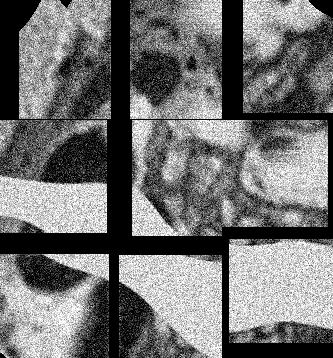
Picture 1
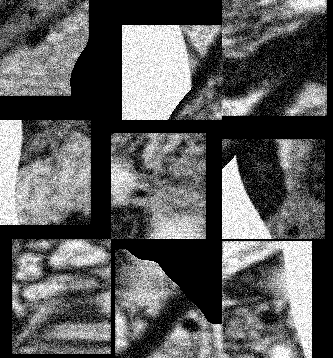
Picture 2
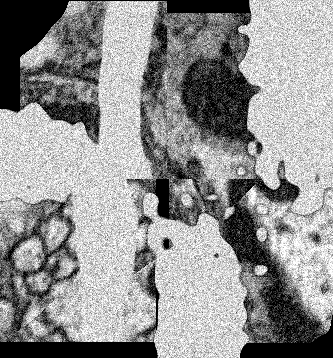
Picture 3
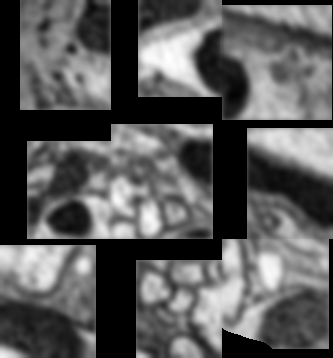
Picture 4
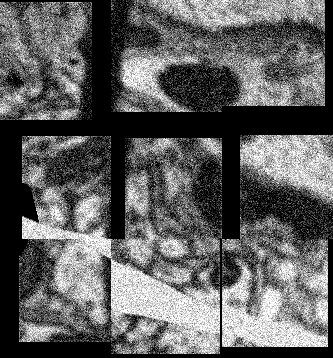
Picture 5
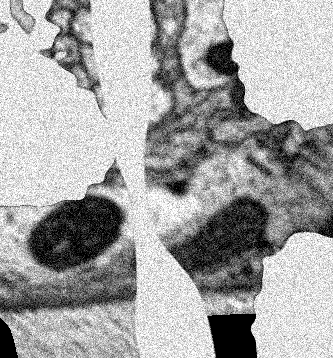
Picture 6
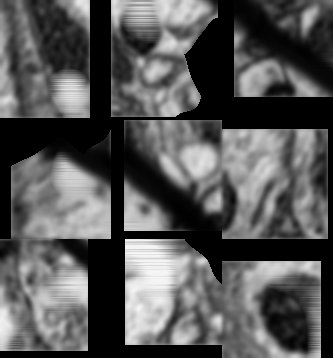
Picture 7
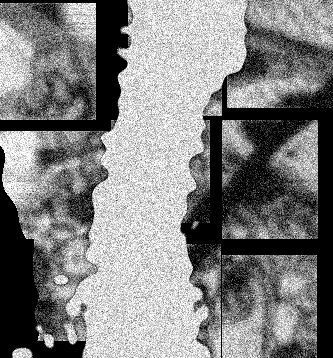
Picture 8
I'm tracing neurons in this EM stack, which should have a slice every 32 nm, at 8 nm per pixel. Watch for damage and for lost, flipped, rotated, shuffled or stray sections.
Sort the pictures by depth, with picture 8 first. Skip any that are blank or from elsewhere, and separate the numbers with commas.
8, 3, 7, 6, 5, 4, 1, 2

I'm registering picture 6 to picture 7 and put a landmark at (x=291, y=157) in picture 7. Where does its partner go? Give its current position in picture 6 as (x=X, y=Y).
(x=237, y=141)

